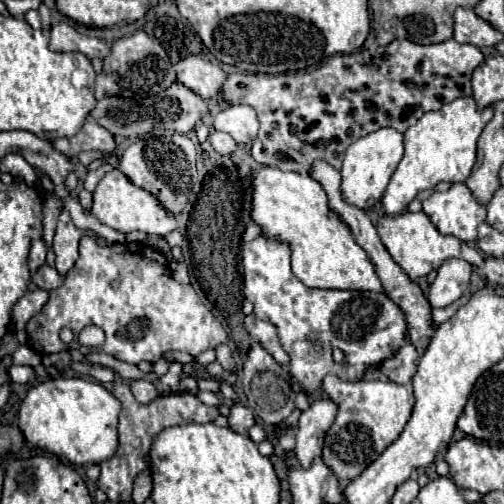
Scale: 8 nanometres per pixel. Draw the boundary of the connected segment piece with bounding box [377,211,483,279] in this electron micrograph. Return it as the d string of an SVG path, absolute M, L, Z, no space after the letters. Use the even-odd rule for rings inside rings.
M419 211L419 215L383 215L377 221L377 233L379 233L381 243L393 257L393 261L411 279L425 277L429 271L435 271L449 257L461 257L478 268L479 263L483 263L483 255L479 255L473 247L469 247L467 243L463 243L461 239L453 235L441 235L423 211Z

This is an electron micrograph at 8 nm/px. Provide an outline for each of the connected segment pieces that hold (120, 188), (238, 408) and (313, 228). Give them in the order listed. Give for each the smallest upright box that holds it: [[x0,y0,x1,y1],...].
[[91,169,177,237],[229,403,255,433],[251,167,383,293]]

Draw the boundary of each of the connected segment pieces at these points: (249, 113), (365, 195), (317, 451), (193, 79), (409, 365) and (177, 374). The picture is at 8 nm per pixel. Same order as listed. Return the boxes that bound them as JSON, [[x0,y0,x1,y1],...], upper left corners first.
[[213,105,259,143],[341,127,405,209],[295,397,337,467],[175,55,227,99],[379,341,419,385],[157,363,181,395]]

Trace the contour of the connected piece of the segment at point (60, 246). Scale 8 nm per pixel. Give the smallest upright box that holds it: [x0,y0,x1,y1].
[53,209,81,275]

